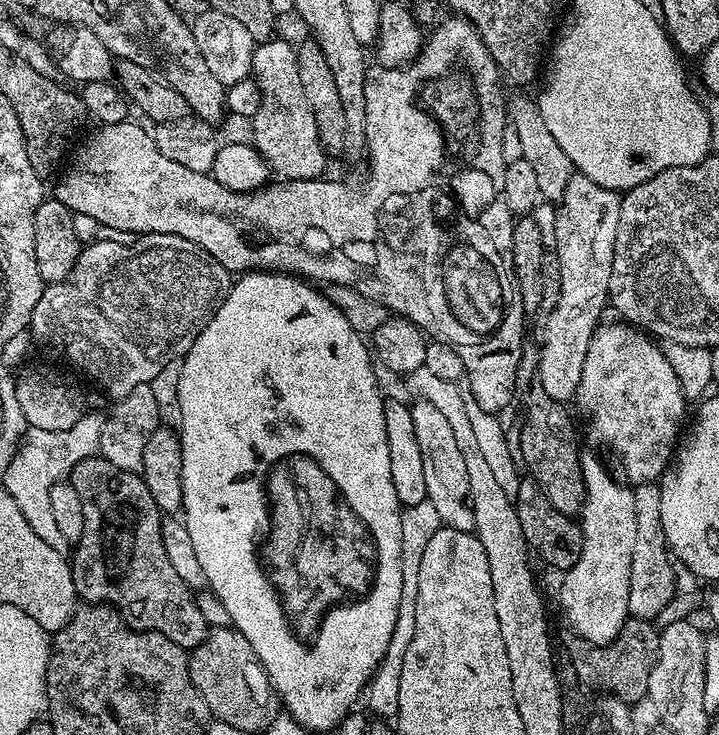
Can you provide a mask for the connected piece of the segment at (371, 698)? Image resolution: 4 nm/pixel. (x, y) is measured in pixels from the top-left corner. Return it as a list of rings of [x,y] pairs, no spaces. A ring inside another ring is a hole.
[[[428,499],[418,502],[418,506],[404,508],[400,517],[402,518],[402,602],[398,606],[398,622],[394,622],[394,634],[390,634],[390,646],[386,646],[386,654],[366,689],[369,708],[367,711],[376,718],[395,718],[398,714],[398,685],[402,683],[402,661],[406,659],[406,649],[414,638],[414,614],[418,602],[418,566],[422,562],[422,553],[426,551],[430,538],[434,538],[434,534],[442,527],[438,510],[434,510]]]

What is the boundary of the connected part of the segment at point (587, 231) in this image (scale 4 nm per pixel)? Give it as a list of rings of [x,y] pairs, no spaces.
[[[574,174],[555,205],[554,251],[561,262],[561,297],[545,319],[548,321],[544,324],[544,341],[538,344],[538,378],[542,378],[546,394],[557,402],[568,402],[575,397],[586,350],[601,323],[604,304],[606,308],[609,303],[608,287],[621,199],[621,193],[611,192],[590,178]]]

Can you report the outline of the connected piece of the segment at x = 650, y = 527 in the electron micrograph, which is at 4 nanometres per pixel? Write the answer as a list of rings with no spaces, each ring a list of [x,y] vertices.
[[[659,483],[638,484],[632,488],[634,494],[634,554],[630,558],[630,602],[628,603],[629,617],[637,620],[655,621],[662,614],[664,607],[677,595],[676,572],[672,569],[673,557],[664,531],[662,530],[662,498],[660,497]]]

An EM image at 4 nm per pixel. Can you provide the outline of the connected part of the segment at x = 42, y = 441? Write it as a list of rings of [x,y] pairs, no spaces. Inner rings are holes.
[[[89,411],[70,430],[38,430],[29,428],[24,433],[20,448],[14,454],[14,462],[6,470],[2,478],[2,486],[18,502],[18,510],[26,514],[26,522],[46,542],[46,546],[54,546],[54,550],[67,553],[70,542],[62,538],[58,526],[54,523],[54,510],[50,507],[50,490],[55,484],[61,483],[65,478],[71,477],[72,471],[86,458],[97,455],[100,451],[102,426],[104,416],[101,413]]]

